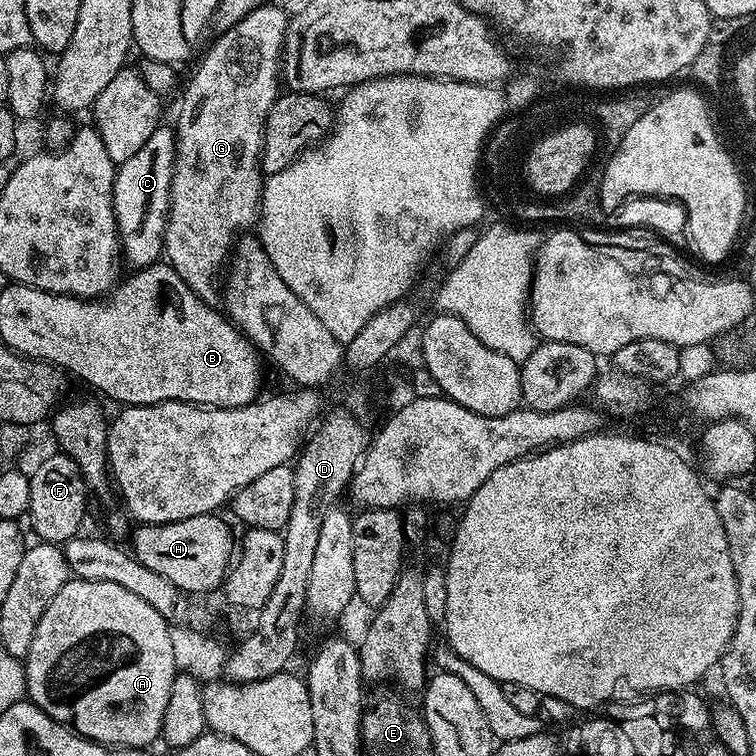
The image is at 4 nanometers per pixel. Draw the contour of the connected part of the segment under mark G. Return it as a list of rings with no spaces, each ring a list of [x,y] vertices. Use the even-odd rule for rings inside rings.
[[[266,2],[258,10],[246,14],[242,22],[217,35],[212,49],[197,66],[184,92],[185,100],[180,104],[180,117],[174,123],[176,169],[172,175],[172,205],[168,208],[163,255],[182,278],[182,282],[186,282],[190,290],[194,290],[206,301],[213,299],[216,275],[223,264],[225,267],[237,243],[236,231],[248,228],[251,224],[253,227],[260,214],[260,195],[265,182],[260,168],[264,127],[276,97],[282,92],[284,35],[288,33],[289,19],[289,13],[275,8],[272,2]]]

